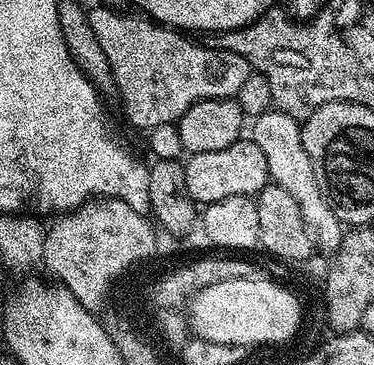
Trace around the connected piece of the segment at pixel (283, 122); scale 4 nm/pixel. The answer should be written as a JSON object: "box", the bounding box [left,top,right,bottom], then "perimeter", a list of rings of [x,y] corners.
{"box":[251,109,343,253],"perimeter":[[[270,109],[256,116],[251,123],[251,138],[255,145],[267,157],[267,169],[270,180],[276,186],[287,189],[291,197],[295,197],[295,205],[299,205],[299,213],[303,213],[303,221],[307,224],[318,252],[332,253],[339,249],[343,226],[336,215],[334,204],[330,202],[320,185],[317,184],[315,169],[311,165],[311,157],[307,157],[307,149],[303,149],[301,123],[292,119],[287,113]]]}

